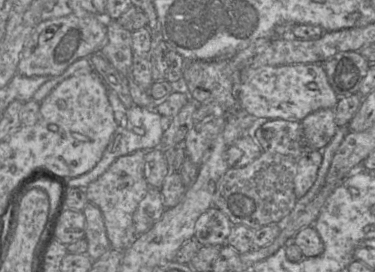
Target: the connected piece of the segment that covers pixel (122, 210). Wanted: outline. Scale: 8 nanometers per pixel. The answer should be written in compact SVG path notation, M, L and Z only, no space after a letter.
M137 150L117 158L109 168L86 188L88 202L102 212L111 248L125 251L138 237L133 214L150 187L144 177L145 151Z

